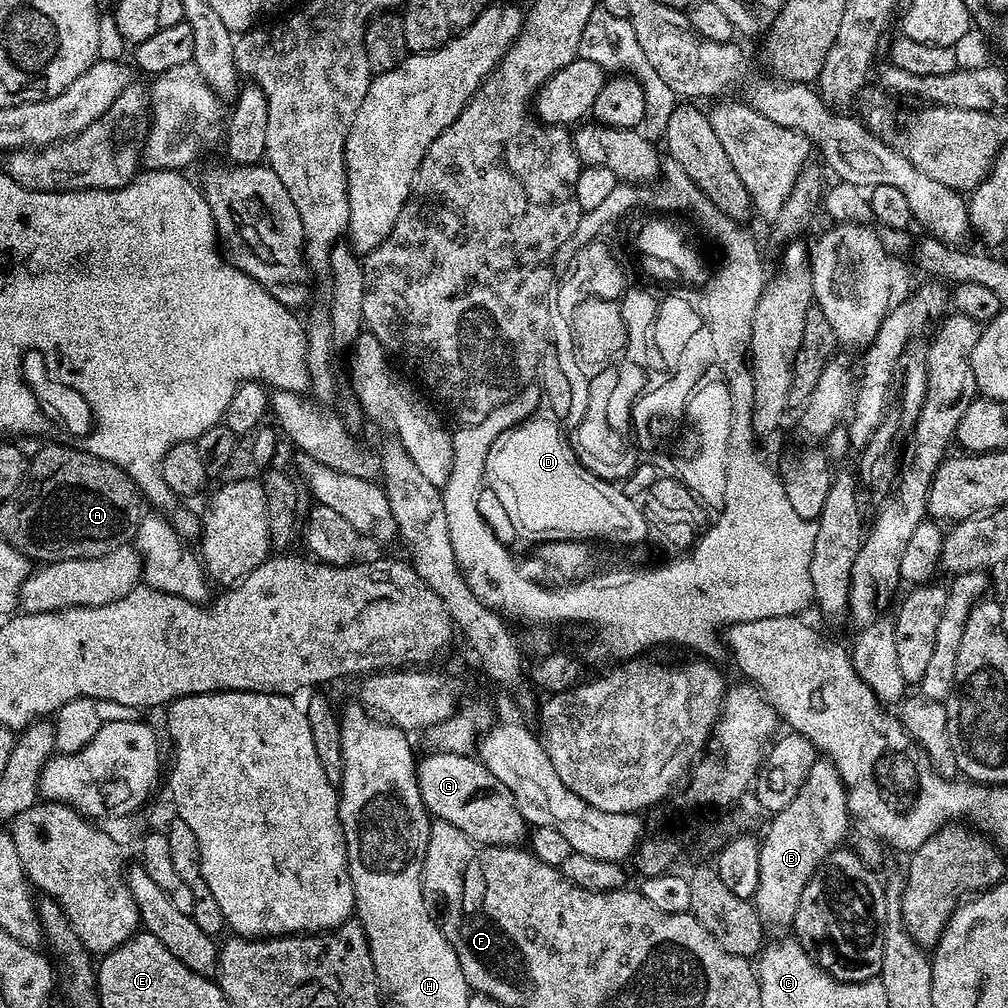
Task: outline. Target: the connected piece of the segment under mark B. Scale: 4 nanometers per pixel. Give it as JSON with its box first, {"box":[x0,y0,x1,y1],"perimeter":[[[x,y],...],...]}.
{"box":[754,758,850,929],"perimeter":[[[817,758],[810,766],[810,778],[790,806],[771,817],[772,825],[760,843],[760,874],[754,897],[760,919],[769,929],[788,928],[798,910],[802,890],[830,853],[841,847],[850,821],[850,801],[845,781],[827,758]]]}

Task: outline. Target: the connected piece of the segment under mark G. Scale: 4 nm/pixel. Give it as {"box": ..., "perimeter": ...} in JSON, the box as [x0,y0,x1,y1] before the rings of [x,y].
{"box":[416,750,526,848],"perimeter":[[[441,750],[433,756],[426,757],[425,760],[423,757],[416,770],[416,781],[420,784],[420,793],[429,813],[437,820],[445,820],[458,826],[458,830],[465,832],[476,843],[494,848],[506,848],[519,845],[523,836],[525,839],[526,821],[516,805],[515,798],[512,797],[512,792],[502,782],[498,782],[498,778],[490,774],[487,764],[475,755]]]}

